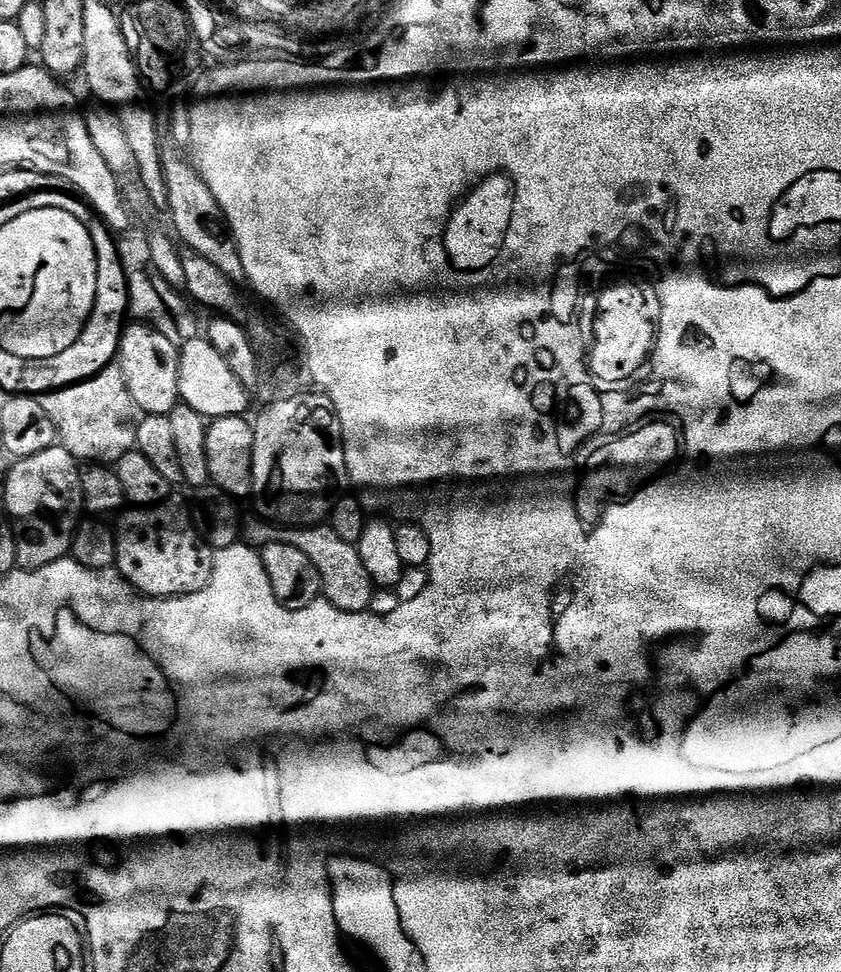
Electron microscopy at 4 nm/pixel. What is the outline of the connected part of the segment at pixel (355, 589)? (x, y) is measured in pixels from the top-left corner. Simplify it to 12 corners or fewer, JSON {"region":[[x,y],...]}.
{"region":[[252,514],[242,536],[282,542],[314,562],[322,596],[366,612],[374,585],[355,544],[331,526],[281,526]]}

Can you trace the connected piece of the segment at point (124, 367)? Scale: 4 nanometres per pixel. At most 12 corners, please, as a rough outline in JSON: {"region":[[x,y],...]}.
{"region":[[149,324],[121,331],[118,363],[137,409],[181,403],[180,348]]}

